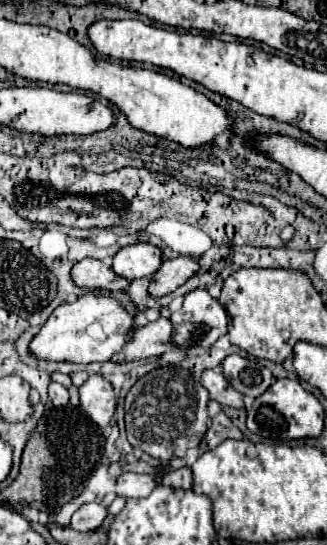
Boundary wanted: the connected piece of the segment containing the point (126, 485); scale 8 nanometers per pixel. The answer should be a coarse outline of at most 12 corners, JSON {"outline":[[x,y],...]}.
{"outline":[[120,475],[116,495],[148,497],[156,487],[150,475]]}

